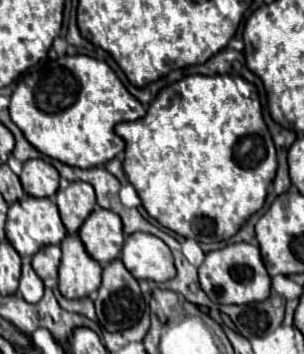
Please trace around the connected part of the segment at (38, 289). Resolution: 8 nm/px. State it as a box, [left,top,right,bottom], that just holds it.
[18,255,44,303]

